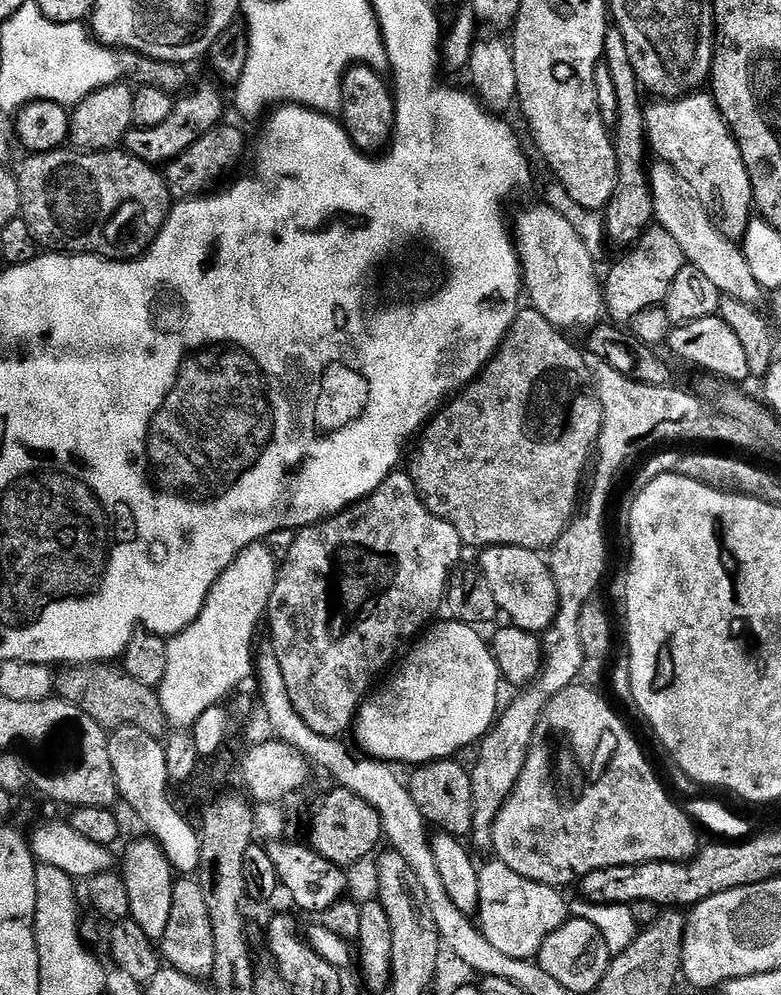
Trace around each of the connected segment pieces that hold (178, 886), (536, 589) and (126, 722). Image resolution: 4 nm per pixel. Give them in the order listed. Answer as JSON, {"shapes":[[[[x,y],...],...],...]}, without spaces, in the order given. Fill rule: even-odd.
{"shapes":[[[[179,880],[174,883],[170,926],[162,939],[162,952],[171,967],[187,973],[188,976],[208,978],[216,966],[216,943],[214,942],[214,922],[209,893],[196,880]]],[[[493,544],[485,547],[478,560],[478,566],[488,575],[488,581],[492,584],[497,609],[509,616],[515,627],[521,628],[529,634],[544,634],[552,625],[559,614],[560,598],[559,586],[556,574],[551,572],[549,561],[537,549],[523,548],[520,544]]],[[[113,661],[66,663],[55,673],[54,688],[59,699],[74,702],[107,732],[135,726],[145,728],[148,734],[159,740],[169,733],[170,725],[162,707],[159,691],[132,678],[119,663]]]]}

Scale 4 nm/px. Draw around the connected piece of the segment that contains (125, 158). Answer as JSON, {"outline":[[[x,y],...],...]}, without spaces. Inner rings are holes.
{"outline":[[[65,146],[62,148],[56,148],[52,152],[37,152],[35,154],[29,155],[27,159],[25,159],[22,167],[19,169],[18,179],[20,181],[20,198],[22,201],[22,212],[23,215],[26,217],[28,223],[31,224],[32,232],[36,237],[37,241],[39,241],[41,245],[52,244],[48,246],[55,246],[57,249],[60,250],[79,250],[81,253],[84,254],[111,254],[113,257],[116,258],[135,258],[147,252],[150,245],[153,244],[154,241],[156,241],[156,235],[159,234],[159,232],[162,230],[162,226],[165,224],[165,222],[168,221],[168,216],[170,213],[172,213],[172,206],[174,203],[174,193],[172,189],[168,186],[165,173],[161,171],[159,167],[150,165],[146,163],[146,161],[142,158],[133,156],[131,152],[127,150],[121,150],[119,147],[114,147],[107,150],[77,150],[75,147]]]}

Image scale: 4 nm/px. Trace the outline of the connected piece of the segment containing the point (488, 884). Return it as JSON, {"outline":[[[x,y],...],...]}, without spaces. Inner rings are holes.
{"outline":[[[492,858],[488,865],[480,868],[480,902],[478,905],[478,928],[483,939],[488,940],[504,956],[526,960],[539,953],[542,942],[558,925],[562,925],[570,918],[568,904],[560,893],[559,887],[544,883],[543,880],[532,880],[524,876],[515,868],[505,864],[499,858]]]}

